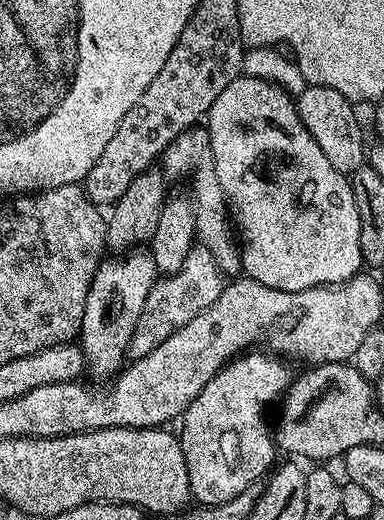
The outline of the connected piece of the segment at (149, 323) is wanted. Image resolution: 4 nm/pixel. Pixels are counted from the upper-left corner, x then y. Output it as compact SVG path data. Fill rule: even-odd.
M194 246L190 254L186 254L186 262L182 262L182 268L157 279L156 285L150 290L142 314L138 318L136 332L132 335L128 356L132 360L137 360L150 354L150 350L162 346L162 342L166 342L170 334L186 326L190 318L198 318L202 310L214 306L214 302L218 302L218 294L222 294L225 283L226 277L214 262L214 254L210 254L210 250L202 246Z

